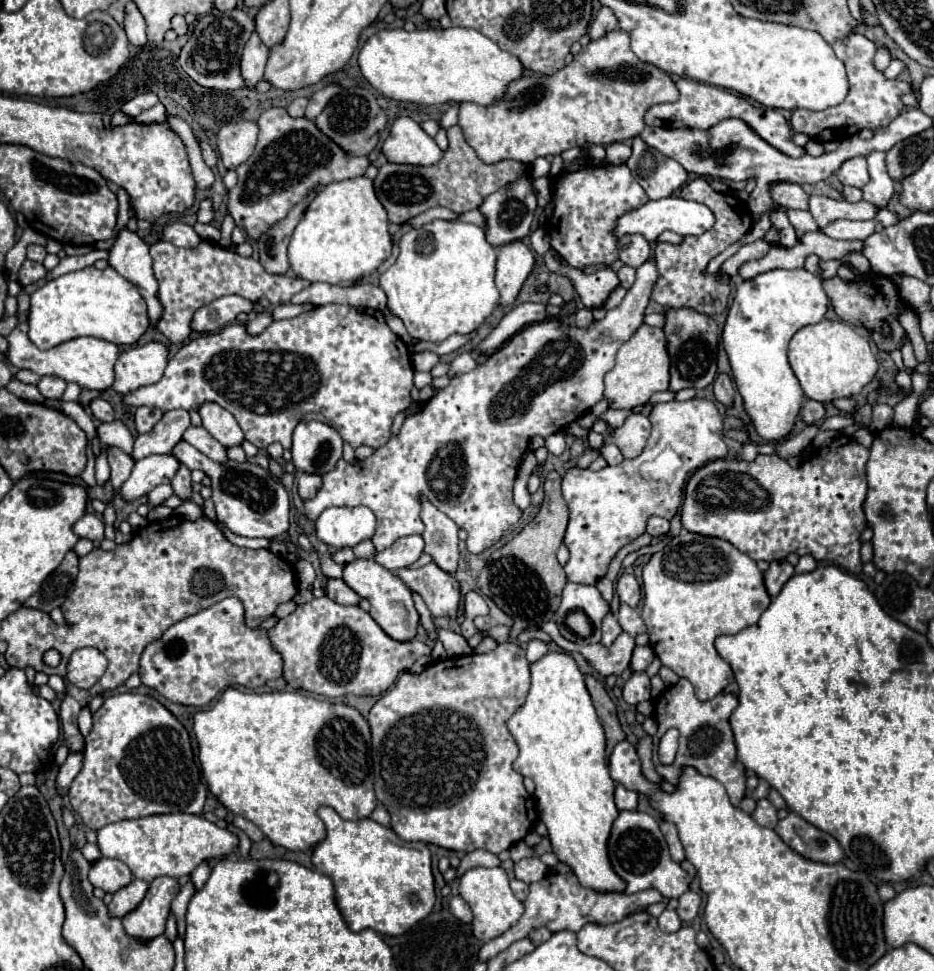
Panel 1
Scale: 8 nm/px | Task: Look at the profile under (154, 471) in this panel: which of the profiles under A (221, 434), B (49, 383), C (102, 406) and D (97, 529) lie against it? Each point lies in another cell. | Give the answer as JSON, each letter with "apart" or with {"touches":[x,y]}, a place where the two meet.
{"A":"apart","B":"apart","C":"apart","D":"apart"}

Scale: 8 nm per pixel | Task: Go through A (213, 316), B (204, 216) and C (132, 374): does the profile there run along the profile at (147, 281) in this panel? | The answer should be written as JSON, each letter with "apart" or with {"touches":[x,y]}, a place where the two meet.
{"A":"apart","B":"apart","C":"apart"}

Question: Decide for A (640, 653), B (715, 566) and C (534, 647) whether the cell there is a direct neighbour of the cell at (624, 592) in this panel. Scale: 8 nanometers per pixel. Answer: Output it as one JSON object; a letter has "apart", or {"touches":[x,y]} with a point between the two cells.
{"A":"apart","B":{"touches":[642,594]},"C":"apart"}

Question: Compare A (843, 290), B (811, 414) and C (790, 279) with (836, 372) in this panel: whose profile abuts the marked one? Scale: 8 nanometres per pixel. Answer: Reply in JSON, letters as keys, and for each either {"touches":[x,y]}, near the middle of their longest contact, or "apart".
{"A":{"touches":[849,323]},"B":{"touches":[816,400]},"C":{"touches":[788,359]}}

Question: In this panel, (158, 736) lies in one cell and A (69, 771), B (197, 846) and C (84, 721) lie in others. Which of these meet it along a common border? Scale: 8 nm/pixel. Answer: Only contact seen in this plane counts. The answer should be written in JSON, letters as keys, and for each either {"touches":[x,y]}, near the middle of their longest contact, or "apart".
{"A":{"touches":[77,774]},"B":{"touches":[150,815]},"C":{"touches":[91,726]}}

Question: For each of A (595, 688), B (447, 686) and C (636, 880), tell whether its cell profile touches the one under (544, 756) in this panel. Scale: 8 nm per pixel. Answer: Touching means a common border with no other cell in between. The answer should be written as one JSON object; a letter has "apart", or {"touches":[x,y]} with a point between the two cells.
{"A":{"touches":[597,716]},"B":{"touches":[509,729]},"C":{"touches":[609,856]}}

